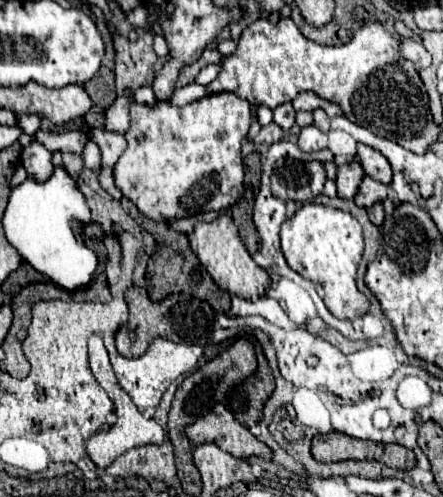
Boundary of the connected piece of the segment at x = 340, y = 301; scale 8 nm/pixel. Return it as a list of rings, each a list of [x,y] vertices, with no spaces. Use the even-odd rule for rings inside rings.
[[[307,202],[295,212],[293,218],[283,222],[281,248],[287,264],[315,284],[333,316],[353,320],[369,312],[369,300],[355,286],[355,272],[363,254],[363,234],[357,218],[331,206]]]

